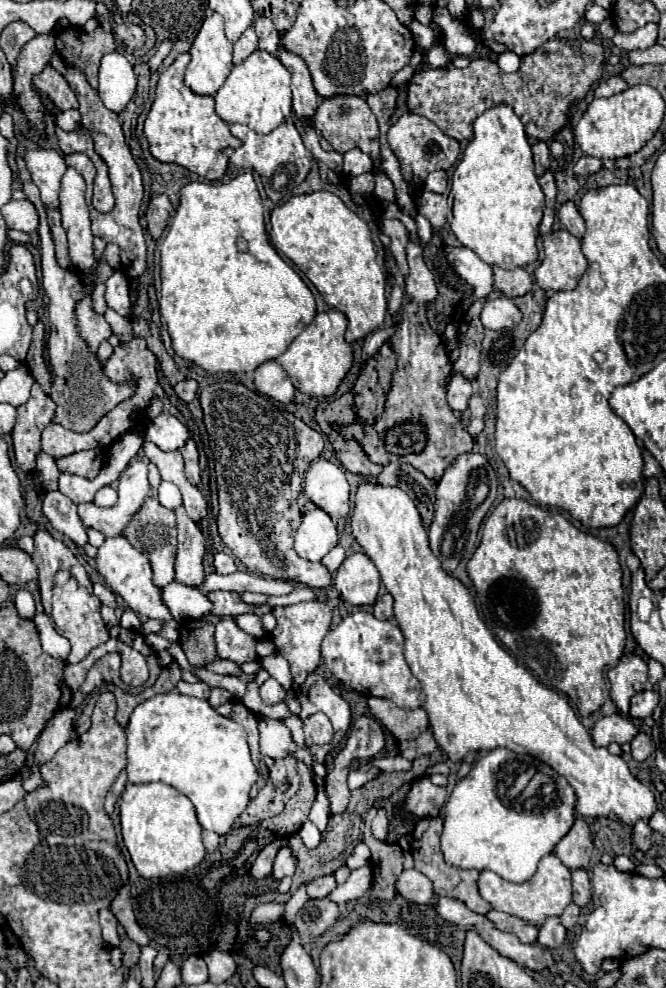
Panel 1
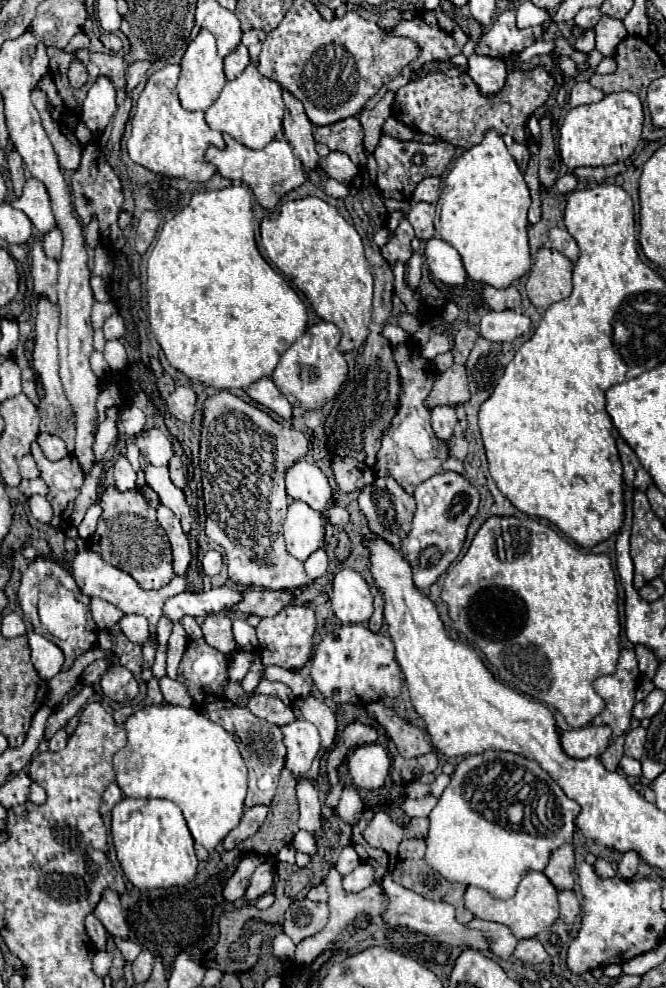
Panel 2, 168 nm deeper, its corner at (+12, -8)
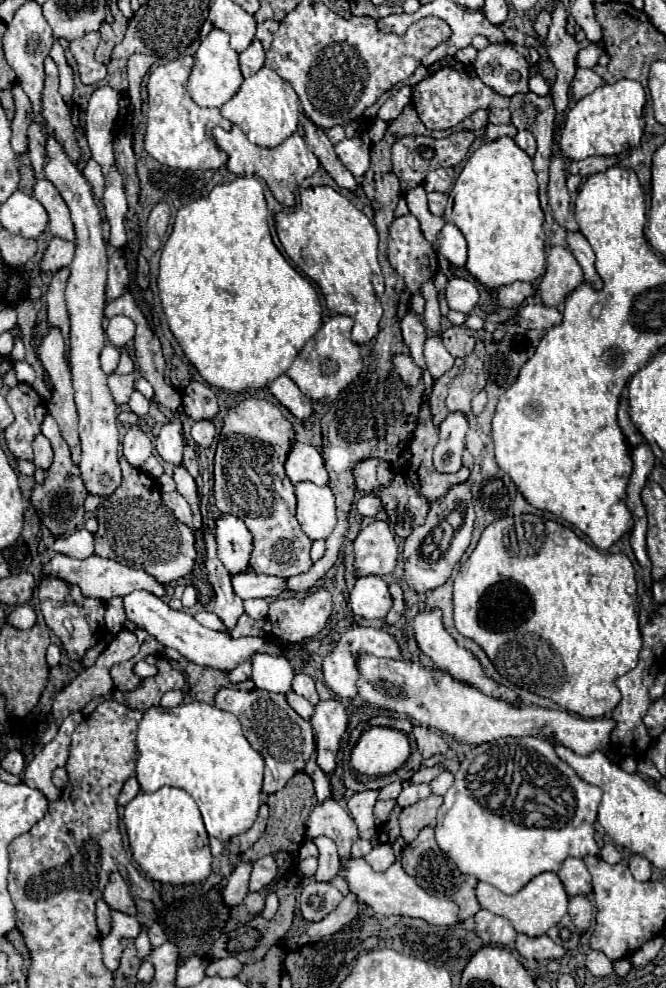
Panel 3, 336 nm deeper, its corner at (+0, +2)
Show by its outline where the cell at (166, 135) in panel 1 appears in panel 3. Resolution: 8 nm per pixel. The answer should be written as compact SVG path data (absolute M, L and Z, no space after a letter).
M182 56L164 66L154 68L150 72L150 78L148 78L148 130L146 130L146 138L144 138L144 148L154 160L158 160L160 164L166 164L170 168L216 170L228 162L228 154L216 146L212 128L222 126L224 130L230 130L232 124L220 114L218 108L202 108L190 98L190 94L186 90L186 82L188 82L192 64L194 64L192 56Z

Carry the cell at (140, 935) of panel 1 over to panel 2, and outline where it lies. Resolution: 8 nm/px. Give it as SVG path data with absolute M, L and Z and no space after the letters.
M106 890L102 900L98 902L96 910L94 910L94 916L104 924L104 928L116 936L116 938L128 938L130 930L128 930L128 924L122 916L122 906L120 906L120 898L116 892L112 890Z

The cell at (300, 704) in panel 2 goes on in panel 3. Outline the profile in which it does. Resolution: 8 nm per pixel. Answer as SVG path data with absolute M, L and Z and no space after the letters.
M338 700L318 702L310 722L318 740L316 762L324 772L334 772L336 752L340 748L340 738L346 732L346 722L348 722L346 710Z

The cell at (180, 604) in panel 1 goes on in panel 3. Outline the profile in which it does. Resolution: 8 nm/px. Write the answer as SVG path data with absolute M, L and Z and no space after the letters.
M254 572L238 574L232 578L232 586L240 598L278 598L288 592L286 578L258 576Z

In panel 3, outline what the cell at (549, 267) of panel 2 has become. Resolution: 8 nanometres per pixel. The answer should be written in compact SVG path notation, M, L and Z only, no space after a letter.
M552 246L546 264L548 268L538 286L538 294L544 306L562 306L566 296L582 284L584 274L572 252L564 246Z

